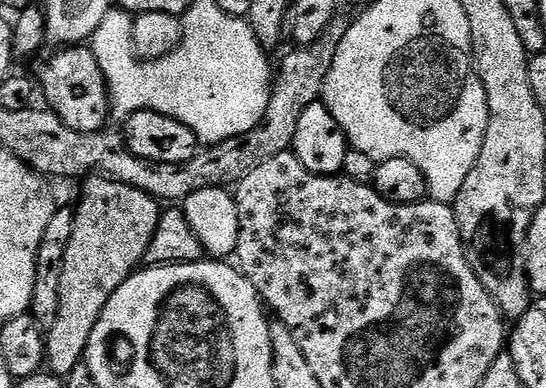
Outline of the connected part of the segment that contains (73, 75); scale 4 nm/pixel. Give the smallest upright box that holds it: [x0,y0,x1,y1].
[38,44,110,132]

